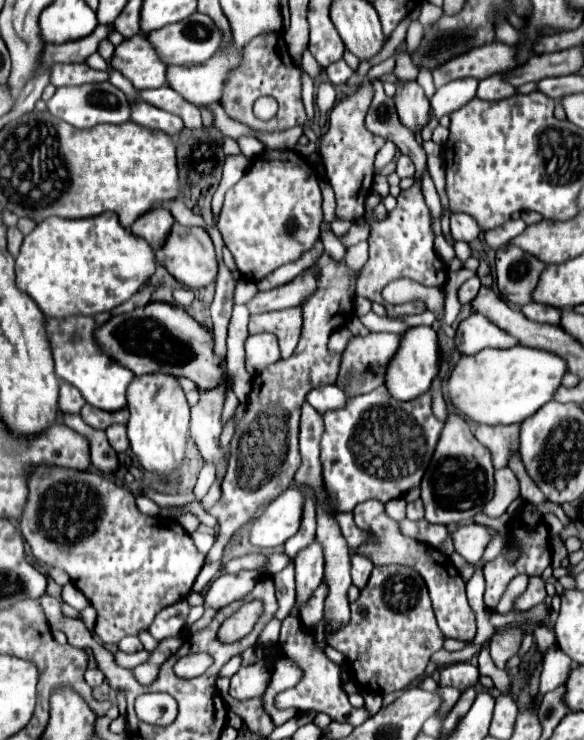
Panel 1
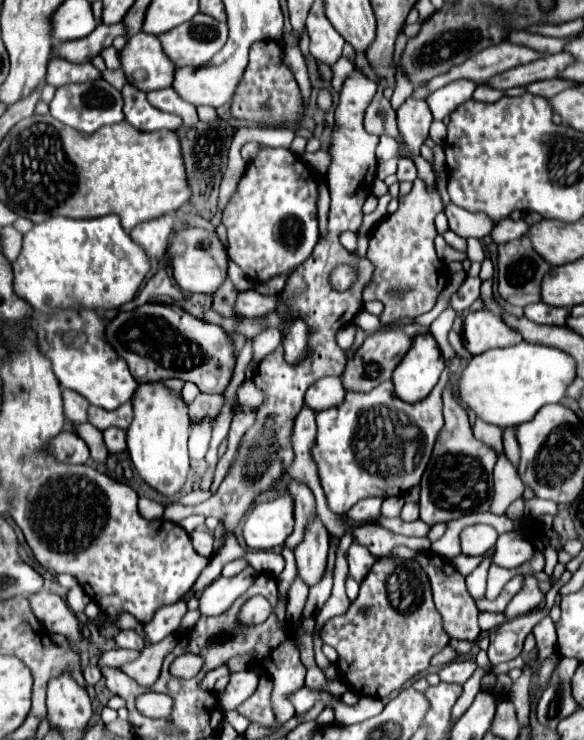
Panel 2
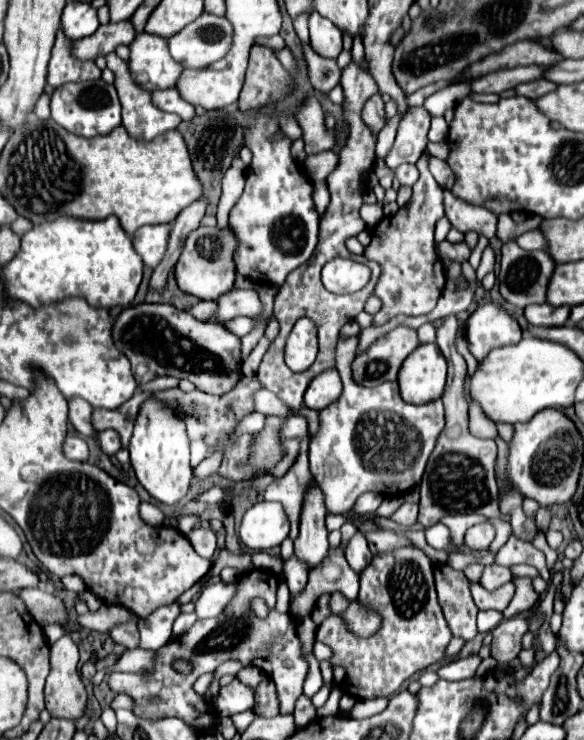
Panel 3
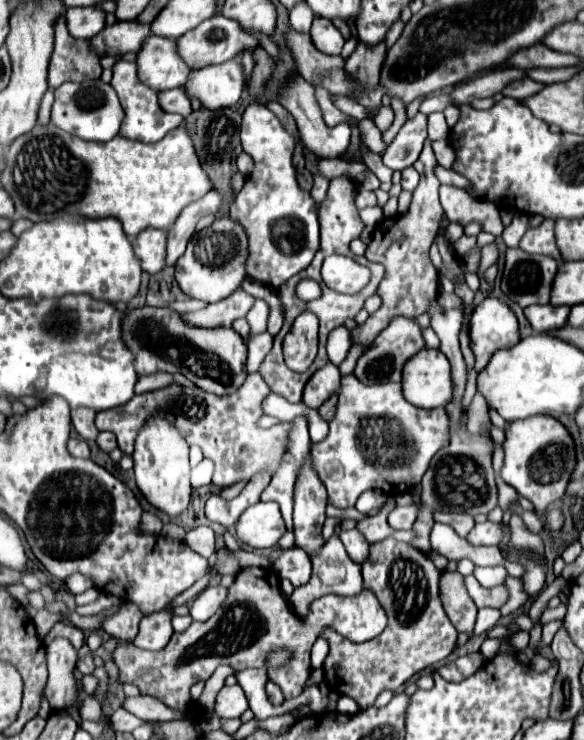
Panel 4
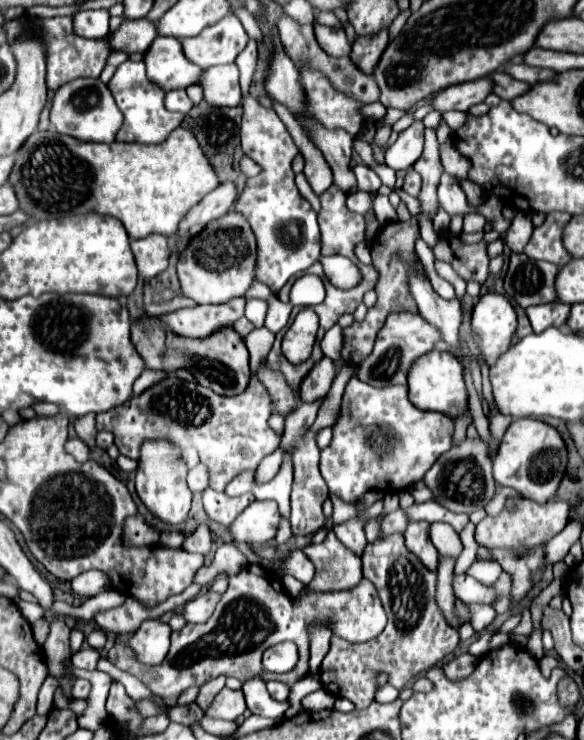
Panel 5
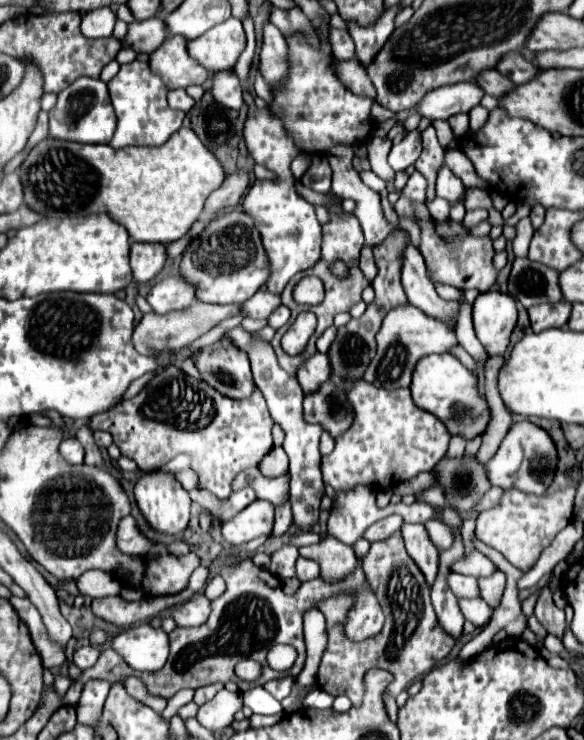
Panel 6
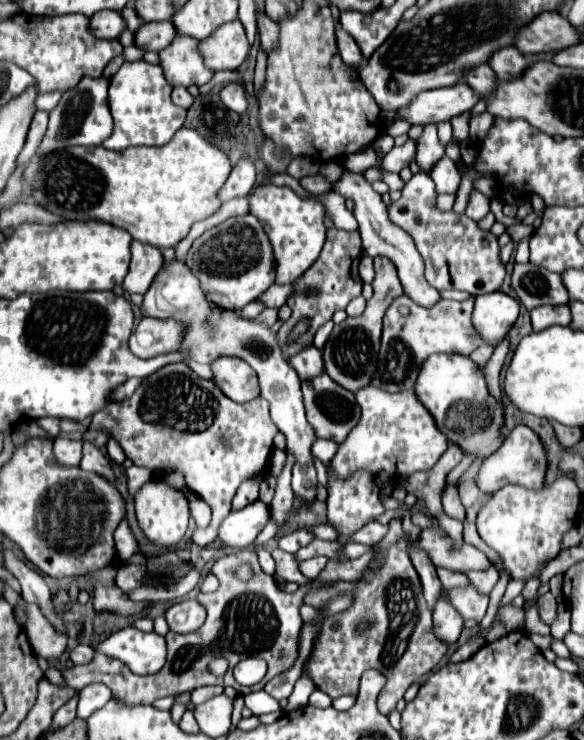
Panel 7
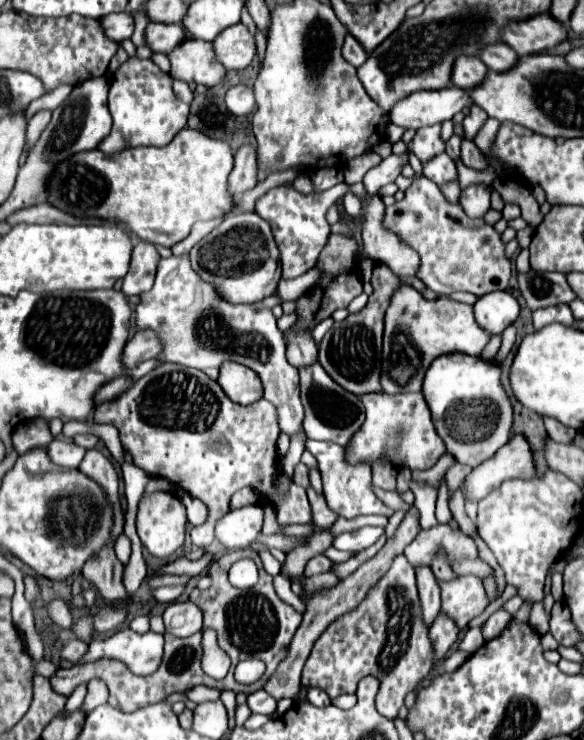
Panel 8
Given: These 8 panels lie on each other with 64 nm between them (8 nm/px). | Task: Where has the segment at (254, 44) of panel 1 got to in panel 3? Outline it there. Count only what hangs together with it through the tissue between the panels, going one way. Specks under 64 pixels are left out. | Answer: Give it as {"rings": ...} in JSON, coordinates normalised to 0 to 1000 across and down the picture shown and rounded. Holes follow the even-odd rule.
{"rings":[[[432,62],[421,111],[411,124],[411,149],[445,149],[493,124],[497,103],[462,65]]]}

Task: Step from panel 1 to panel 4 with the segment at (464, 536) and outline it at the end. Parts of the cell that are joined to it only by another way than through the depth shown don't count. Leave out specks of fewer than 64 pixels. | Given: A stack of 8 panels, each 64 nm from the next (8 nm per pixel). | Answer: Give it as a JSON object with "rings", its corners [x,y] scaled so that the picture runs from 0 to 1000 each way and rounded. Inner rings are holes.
{"rings":[[[825,705],[815,708],[801,727],[798,727],[808,738],[853,738],[863,730],[863,705]]]}

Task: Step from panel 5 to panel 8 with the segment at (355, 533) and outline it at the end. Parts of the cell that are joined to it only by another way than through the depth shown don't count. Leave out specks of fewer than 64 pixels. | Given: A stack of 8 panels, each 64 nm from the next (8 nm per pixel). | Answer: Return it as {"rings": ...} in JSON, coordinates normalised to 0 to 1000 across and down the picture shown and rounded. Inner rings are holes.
{"rings":[[[527,595],[524,605],[538,614],[538,619],[545,622],[545,632],[551,638],[551,651],[555,651],[555,670],[562,684],[589,700],[610,700],[616,695],[664,695],[671,697],[675,689],[664,686],[654,676],[647,676],[640,670],[640,665],[634,662],[634,651],[637,651],[637,635],[634,630],[620,627],[620,630],[599,630],[589,622],[589,605],[582,605],[579,600],[568,597],[541,597],[541,595]]]}

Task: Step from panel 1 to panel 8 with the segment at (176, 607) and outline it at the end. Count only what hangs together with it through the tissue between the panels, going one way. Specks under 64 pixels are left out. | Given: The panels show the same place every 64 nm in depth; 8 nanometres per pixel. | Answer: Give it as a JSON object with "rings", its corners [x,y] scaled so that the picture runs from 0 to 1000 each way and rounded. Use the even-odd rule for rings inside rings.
{"rings":[[[212,849],[182,865],[159,865],[151,881],[132,897],[139,899],[144,895],[159,895],[188,886],[212,895],[229,911],[250,914],[274,900],[277,873],[281,873],[277,857],[267,854],[233,857],[223,849]]]}

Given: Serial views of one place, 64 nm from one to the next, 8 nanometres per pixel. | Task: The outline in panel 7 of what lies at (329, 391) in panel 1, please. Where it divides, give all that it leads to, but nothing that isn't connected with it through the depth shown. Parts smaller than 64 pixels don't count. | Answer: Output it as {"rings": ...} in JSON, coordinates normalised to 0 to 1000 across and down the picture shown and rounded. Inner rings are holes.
{"rings":[[[524,468],[517,476],[500,481],[497,495],[510,503],[510,508],[517,514],[521,511],[534,511],[534,508],[541,508],[541,505],[548,505],[555,500],[551,476],[541,468]]]}

